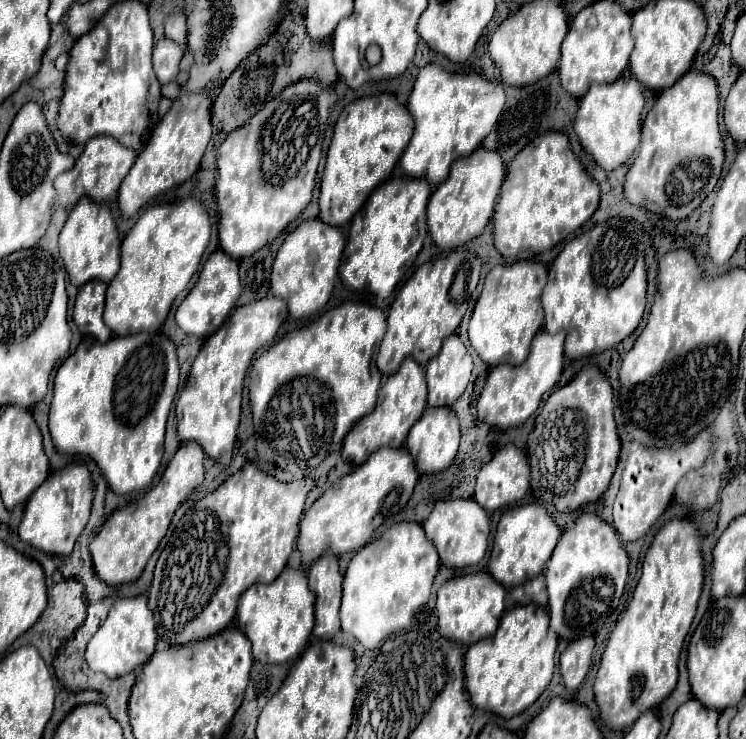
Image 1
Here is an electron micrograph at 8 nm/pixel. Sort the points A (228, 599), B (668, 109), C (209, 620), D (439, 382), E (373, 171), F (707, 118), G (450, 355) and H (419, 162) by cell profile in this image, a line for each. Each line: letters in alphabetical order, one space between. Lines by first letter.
A C
B F
D G
E
H

